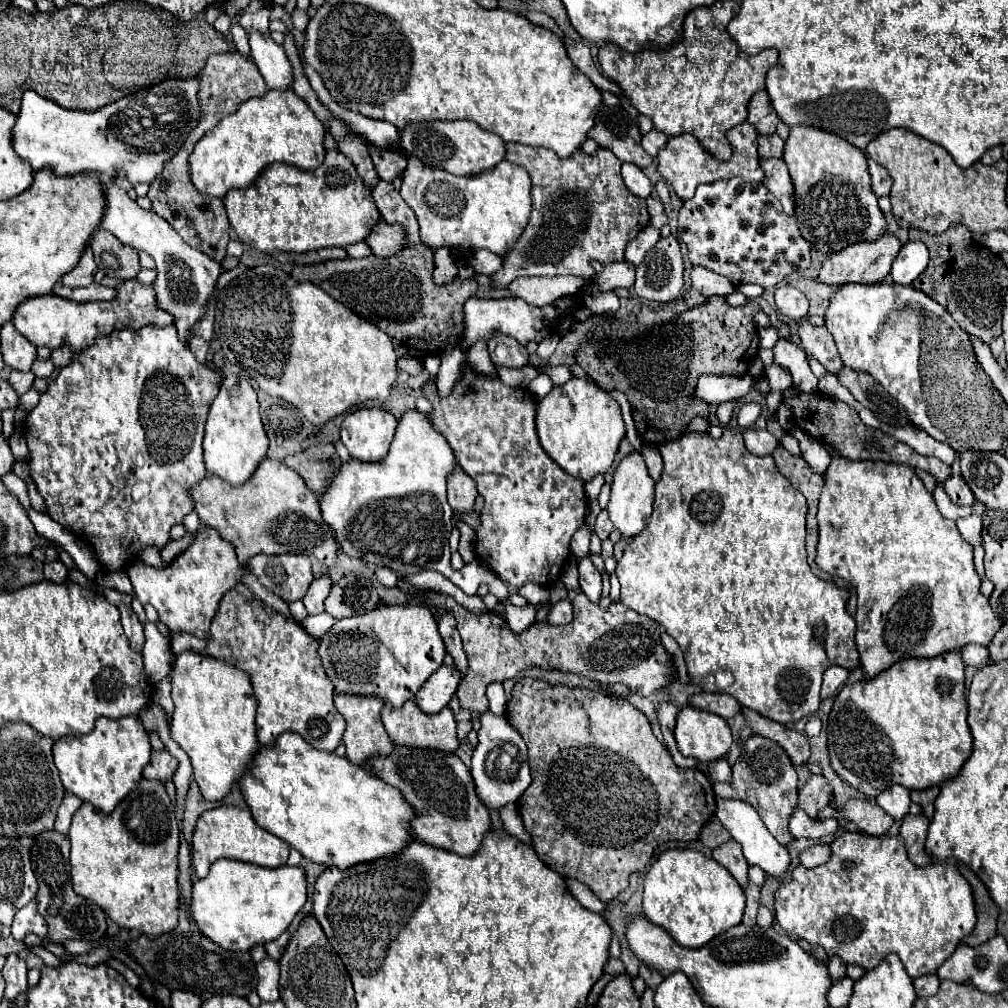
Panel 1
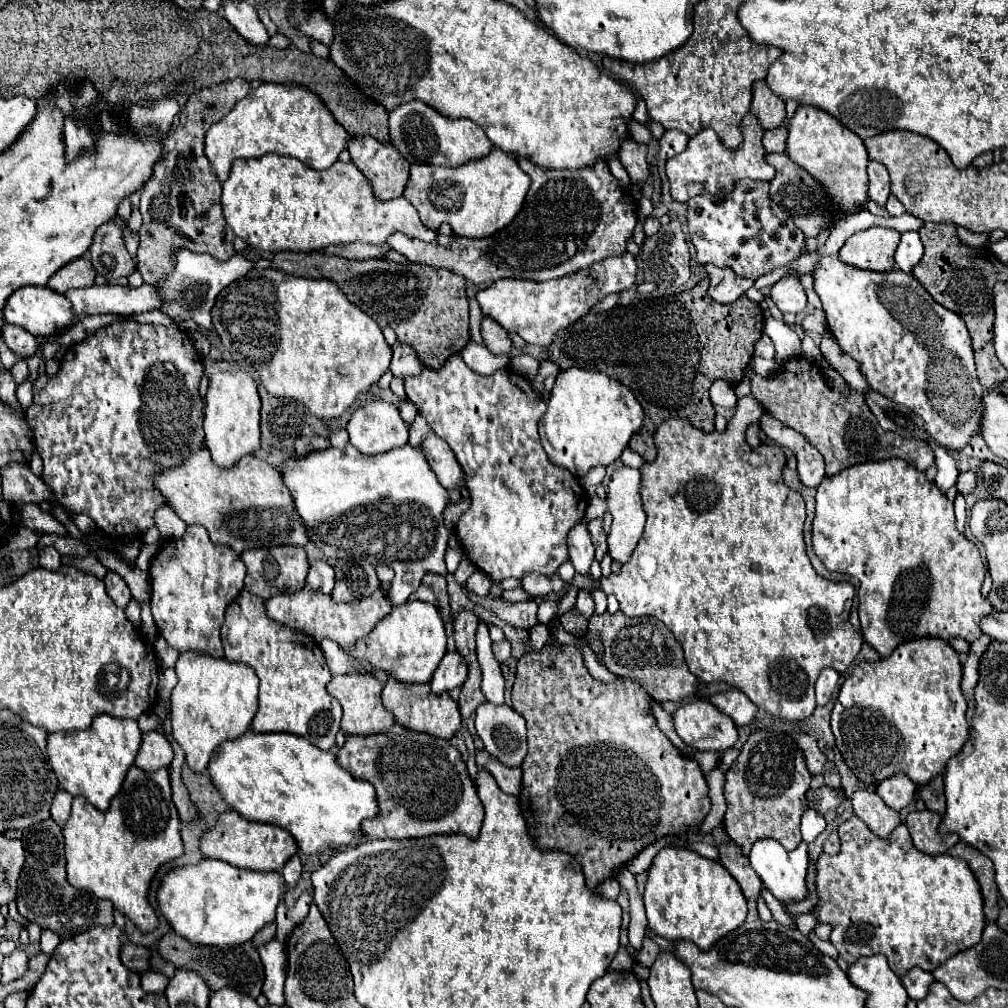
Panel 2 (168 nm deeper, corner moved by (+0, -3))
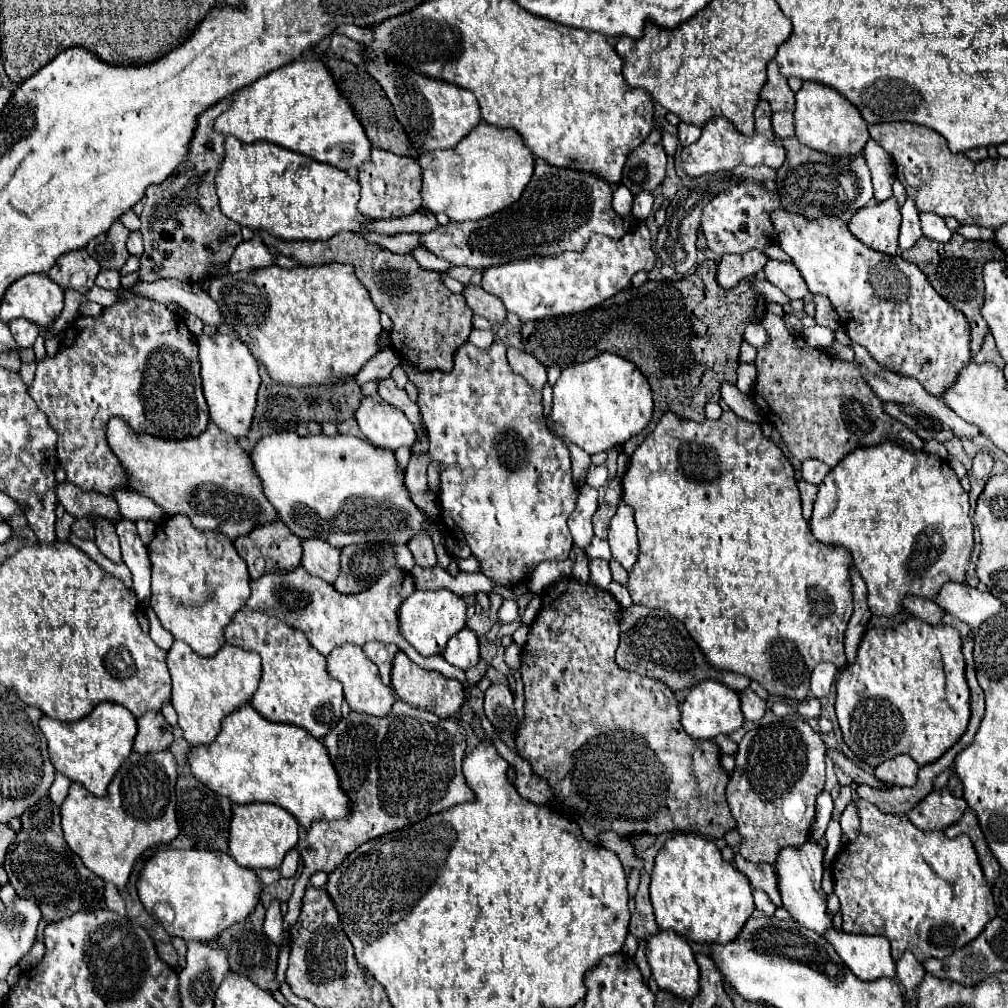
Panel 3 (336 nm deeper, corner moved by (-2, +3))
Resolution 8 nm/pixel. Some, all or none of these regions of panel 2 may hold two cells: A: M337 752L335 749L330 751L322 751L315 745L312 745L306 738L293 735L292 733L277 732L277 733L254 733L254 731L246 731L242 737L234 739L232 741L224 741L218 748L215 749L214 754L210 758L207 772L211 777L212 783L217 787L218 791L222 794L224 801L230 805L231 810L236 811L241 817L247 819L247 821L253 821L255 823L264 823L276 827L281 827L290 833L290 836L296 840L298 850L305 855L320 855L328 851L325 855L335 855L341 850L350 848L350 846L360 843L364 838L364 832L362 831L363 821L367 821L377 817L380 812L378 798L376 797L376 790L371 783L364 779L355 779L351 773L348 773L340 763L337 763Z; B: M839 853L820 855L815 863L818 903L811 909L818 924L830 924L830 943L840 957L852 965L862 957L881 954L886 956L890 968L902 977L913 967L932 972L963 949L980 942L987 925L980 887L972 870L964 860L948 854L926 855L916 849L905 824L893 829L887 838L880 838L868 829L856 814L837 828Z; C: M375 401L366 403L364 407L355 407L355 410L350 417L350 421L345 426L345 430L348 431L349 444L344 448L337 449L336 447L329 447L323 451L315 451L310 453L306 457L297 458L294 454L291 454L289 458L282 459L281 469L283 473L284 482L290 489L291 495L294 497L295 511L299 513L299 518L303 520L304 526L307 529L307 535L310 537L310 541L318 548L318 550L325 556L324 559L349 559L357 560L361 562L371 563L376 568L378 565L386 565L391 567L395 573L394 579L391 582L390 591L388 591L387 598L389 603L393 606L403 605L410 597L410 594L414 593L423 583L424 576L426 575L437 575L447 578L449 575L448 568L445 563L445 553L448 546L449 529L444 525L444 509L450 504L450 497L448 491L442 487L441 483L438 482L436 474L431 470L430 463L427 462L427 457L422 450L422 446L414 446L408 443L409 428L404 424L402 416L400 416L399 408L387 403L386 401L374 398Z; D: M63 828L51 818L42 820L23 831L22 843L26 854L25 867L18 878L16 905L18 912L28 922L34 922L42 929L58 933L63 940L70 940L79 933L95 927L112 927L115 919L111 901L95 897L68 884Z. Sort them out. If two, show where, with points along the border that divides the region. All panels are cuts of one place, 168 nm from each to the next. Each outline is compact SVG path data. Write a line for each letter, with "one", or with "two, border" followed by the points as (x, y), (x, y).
A: one
B: one
C: two, border (407, 442), (393, 449), (373, 455), (361, 454), (349, 444)
D: one

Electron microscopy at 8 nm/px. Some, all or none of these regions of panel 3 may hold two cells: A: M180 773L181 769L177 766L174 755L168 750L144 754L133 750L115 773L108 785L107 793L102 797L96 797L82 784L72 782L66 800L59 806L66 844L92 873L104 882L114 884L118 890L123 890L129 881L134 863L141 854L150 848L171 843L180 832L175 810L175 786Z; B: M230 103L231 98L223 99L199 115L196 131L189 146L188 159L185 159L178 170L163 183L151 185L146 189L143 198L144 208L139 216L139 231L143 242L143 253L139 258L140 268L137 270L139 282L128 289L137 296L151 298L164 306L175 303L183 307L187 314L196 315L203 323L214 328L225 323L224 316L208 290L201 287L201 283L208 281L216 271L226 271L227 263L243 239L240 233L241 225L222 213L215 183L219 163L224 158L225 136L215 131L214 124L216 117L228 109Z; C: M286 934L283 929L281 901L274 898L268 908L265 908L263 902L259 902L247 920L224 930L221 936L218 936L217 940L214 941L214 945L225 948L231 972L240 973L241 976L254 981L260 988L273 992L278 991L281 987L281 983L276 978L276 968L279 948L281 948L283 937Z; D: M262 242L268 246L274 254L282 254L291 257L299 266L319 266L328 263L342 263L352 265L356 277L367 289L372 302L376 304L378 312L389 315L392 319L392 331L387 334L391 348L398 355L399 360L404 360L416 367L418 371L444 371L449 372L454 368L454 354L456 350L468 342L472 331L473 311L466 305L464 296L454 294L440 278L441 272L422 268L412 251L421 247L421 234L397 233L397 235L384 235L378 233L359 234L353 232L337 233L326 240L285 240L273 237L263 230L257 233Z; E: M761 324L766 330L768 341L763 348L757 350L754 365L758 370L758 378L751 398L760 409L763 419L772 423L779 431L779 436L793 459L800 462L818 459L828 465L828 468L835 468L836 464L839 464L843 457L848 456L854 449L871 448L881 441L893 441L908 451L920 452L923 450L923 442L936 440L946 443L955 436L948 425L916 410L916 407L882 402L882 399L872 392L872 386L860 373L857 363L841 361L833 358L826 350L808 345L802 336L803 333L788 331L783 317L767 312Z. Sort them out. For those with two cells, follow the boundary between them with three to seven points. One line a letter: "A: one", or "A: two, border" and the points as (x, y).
A: one
B: two, border (139, 282), (175, 278), (188, 284), (200, 284)
C: two, border (265, 908), (262, 929), (278, 948)
D: two, border (365, 235), (372, 242), (379, 243), (393, 252), (408, 252), (410, 254)
E: two, border (884, 402), (883, 409), (893, 418), (905, 424), (923, 441)

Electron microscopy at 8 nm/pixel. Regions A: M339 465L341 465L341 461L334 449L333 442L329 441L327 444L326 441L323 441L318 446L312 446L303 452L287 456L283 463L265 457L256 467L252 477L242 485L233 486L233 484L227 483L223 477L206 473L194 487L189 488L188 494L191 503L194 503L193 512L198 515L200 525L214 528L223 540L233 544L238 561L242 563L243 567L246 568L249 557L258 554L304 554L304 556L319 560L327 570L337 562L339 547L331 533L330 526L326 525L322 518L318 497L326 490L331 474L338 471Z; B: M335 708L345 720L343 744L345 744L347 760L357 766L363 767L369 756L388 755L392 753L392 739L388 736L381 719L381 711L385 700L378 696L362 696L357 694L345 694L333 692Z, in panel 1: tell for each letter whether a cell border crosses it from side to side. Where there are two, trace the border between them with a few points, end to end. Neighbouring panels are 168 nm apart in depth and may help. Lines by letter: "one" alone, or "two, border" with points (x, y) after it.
A: two, border (283, 463), (301, 479), (318, 495)
B: one

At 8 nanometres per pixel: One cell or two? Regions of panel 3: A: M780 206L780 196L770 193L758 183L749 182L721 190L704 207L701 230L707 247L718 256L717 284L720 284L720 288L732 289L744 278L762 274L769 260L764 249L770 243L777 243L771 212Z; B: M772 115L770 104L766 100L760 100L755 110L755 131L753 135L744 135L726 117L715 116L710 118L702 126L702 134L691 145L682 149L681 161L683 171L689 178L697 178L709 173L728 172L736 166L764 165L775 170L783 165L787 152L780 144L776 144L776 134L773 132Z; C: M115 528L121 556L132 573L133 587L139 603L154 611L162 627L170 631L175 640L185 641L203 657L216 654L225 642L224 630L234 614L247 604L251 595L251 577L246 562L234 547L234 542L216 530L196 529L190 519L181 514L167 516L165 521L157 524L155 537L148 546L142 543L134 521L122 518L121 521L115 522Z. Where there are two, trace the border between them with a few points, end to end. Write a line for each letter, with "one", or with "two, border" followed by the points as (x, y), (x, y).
A: two, border (763, 252), (757, 248), (752, 248), (741, 254), (728, 253), (718, 257)
B: one
C: two, border (147, 546), (150, 593), (149, 600), (144, 605)

